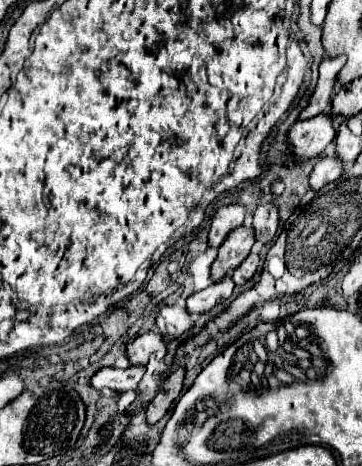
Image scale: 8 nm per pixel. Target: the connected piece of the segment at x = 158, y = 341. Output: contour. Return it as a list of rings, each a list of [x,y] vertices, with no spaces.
[[[146,332],[128,344],[130,364],[146,366],[152,356],[158,360],[164,360],[166,356],[166,342],[158,332]]]

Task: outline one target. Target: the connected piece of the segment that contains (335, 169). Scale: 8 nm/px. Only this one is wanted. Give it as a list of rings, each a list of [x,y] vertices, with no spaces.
[[[330,152],[330,154],[322,156],[316,162],[316,166],[314,166],[312,174],[310,174],[310,186],[312,186],[312,190],[320,190],[326,184],[334,182],[342,174],[342,170],[344,170],[344,162],[338,158],[336,152]]]

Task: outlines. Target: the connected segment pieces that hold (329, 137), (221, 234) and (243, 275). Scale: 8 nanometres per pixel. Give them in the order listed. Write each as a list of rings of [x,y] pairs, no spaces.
[[[318,114],[310,120],[298,120],[290,128],[288,140],[296,160],[316,158],[336,138],[334,118],[334,114]]]
[[[224,206],[224,208],[220,208],[212,220],[212,226],[210,226],[210,236],[208,236],[210,246],[218,248],[234,228],[242,226],[246,212],[248,212],[246,206]]]
[[[254,250],[236,270],[234,270],[234,282],[238,284],[238,286],[242,286],[242,284],[246,284],[254,274],[256,274],[256,270],[258,270],[258,252]]]

